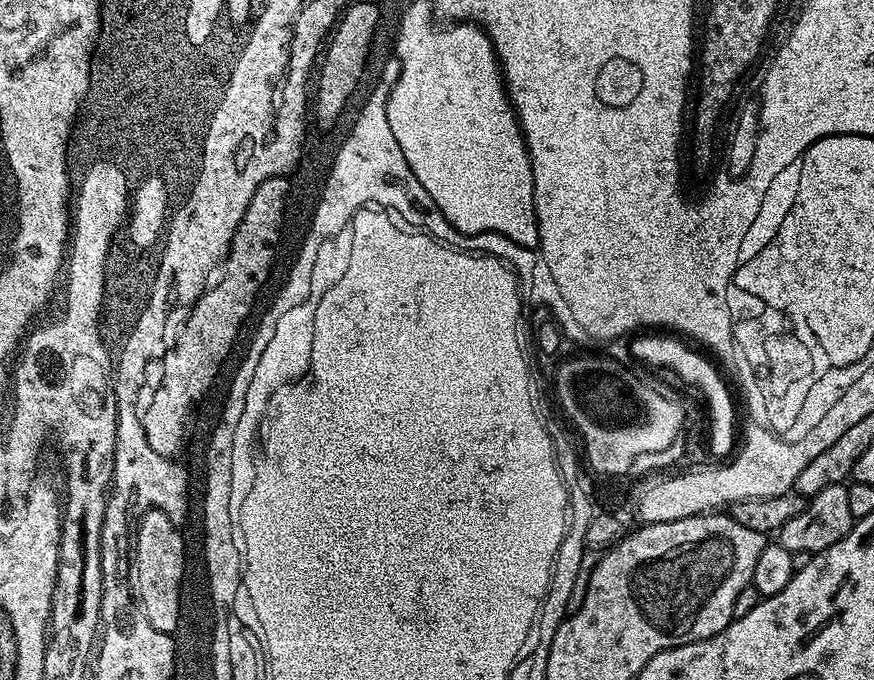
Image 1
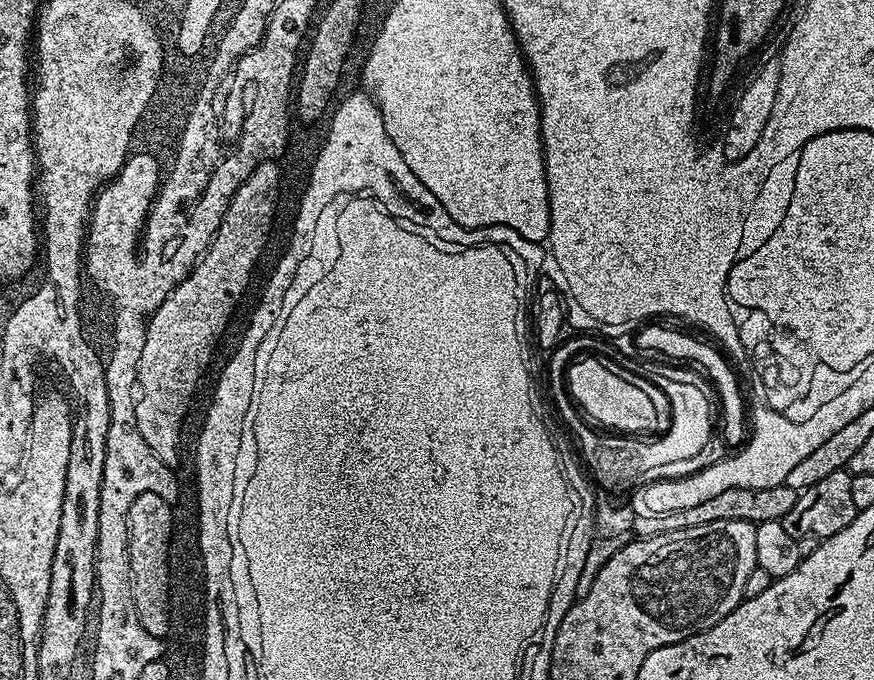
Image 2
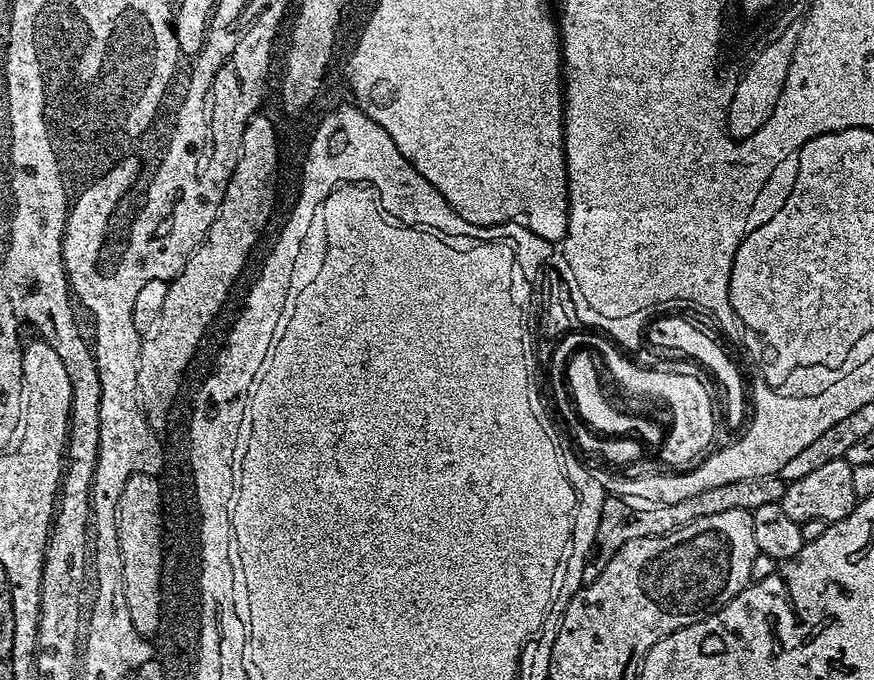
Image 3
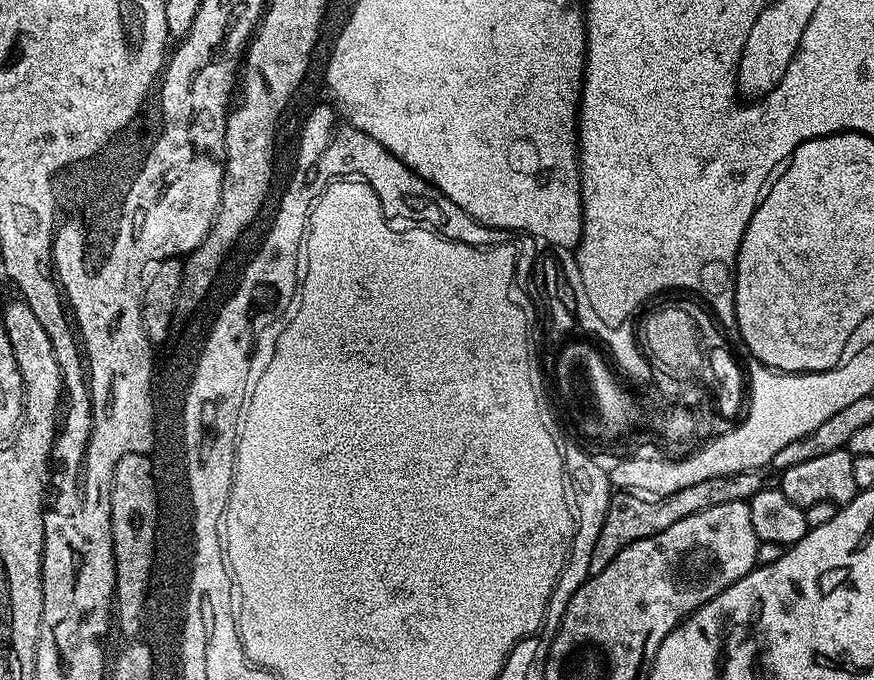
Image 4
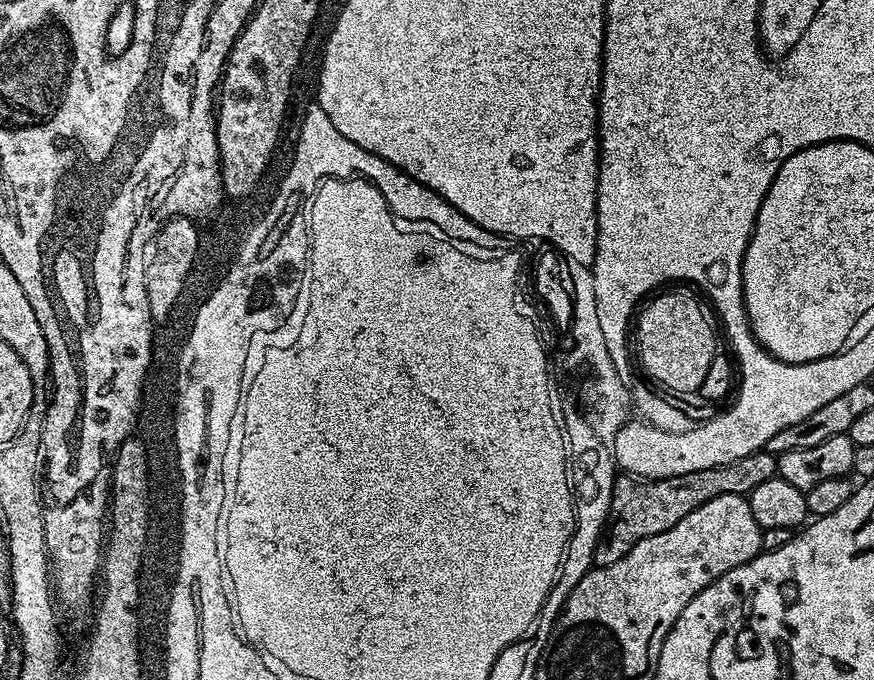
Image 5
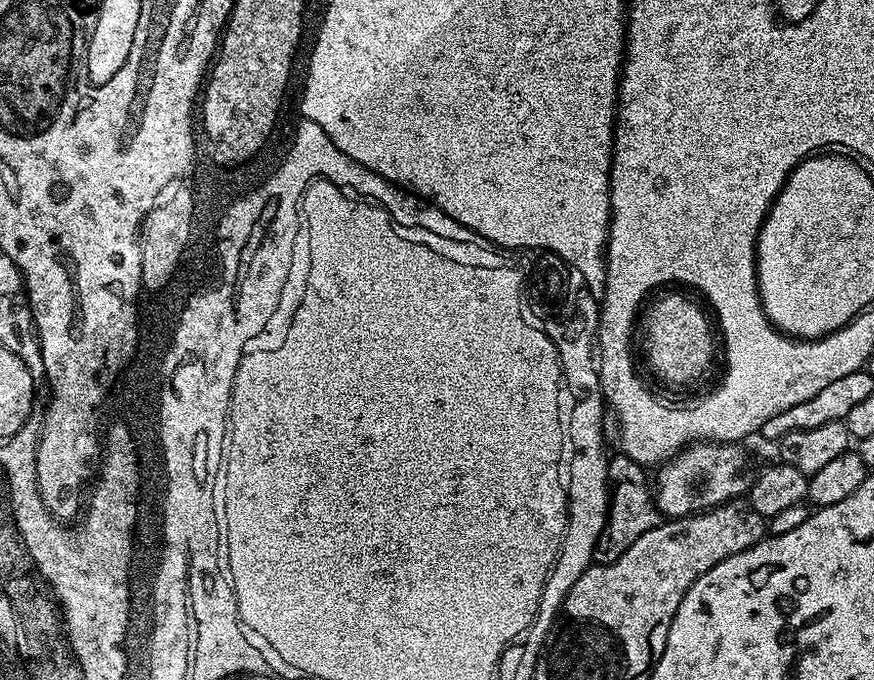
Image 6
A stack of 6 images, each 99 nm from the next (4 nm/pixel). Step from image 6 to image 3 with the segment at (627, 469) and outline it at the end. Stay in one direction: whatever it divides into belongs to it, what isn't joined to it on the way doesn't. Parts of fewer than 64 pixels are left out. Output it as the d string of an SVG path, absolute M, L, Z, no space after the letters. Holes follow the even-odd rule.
M778 474L762 478L742 478L742 482L726 482L726 486L713 486L710 490L702 490L702 494L694 494L683 502L674 502L674 506L657 508L633 506L626 500L605 495L602 514L598 518L596 542L582 571L581 582L584 586L594 582L594 578L602 574L606 562L610 562L610 558L614 558L614 554L618 554L618 550L626 546L626 542L634 542L634 538L665 536L698 518L710 518L710 514L723 514L726 510L746 510L751 513L758 510L758 506L778 504L784 496L785 487L786 481Z

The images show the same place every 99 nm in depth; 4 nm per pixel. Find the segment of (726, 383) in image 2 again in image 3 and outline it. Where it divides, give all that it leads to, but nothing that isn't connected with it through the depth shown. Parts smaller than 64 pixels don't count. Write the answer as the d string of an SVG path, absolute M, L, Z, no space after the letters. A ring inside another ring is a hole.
M664 320L664 324L656 324L656 328L652 328L652 340L656 340L656 344L664 344L664 348L658 349L656 354L662 359L674 360L680 362L686 360L694 367L700 367L699 375L714 376L718 387L714 392L716 395L722 395L724 400L725 425L731 429L739 429L743 425L743 418L746 418L746 388L742 386L742 378L732 362L731 358L726 355L725 350L719 346L720 343L714 336L706 331L688 328L688 324L680 324L680 320Z

